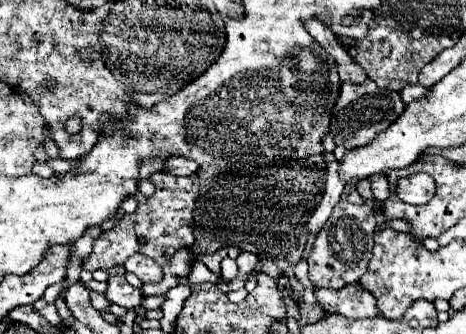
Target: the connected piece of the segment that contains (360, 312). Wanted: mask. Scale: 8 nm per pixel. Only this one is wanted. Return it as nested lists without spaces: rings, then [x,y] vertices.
[[[360,282],[348,284],[340,290],[318,288],[314,292],[316,292],[318,302],[326,308],[326,312],[336,312],[336,314],[342,314],[346,318],[374,318],[374,316],[380,316],[374,296],[370,296],[366,290],[362,290]]]

